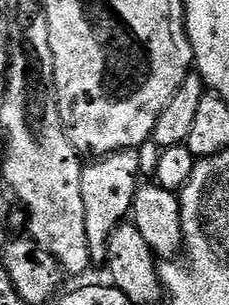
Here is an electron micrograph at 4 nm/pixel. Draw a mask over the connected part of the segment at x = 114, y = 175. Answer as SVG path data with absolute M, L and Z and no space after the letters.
M121 150L107 158L90 160L82 167L80 196L84 196L85 227L91 263L103 265L106 260L106 243L112 232L131 217L134 197L140 185L140 156L137 150Z

